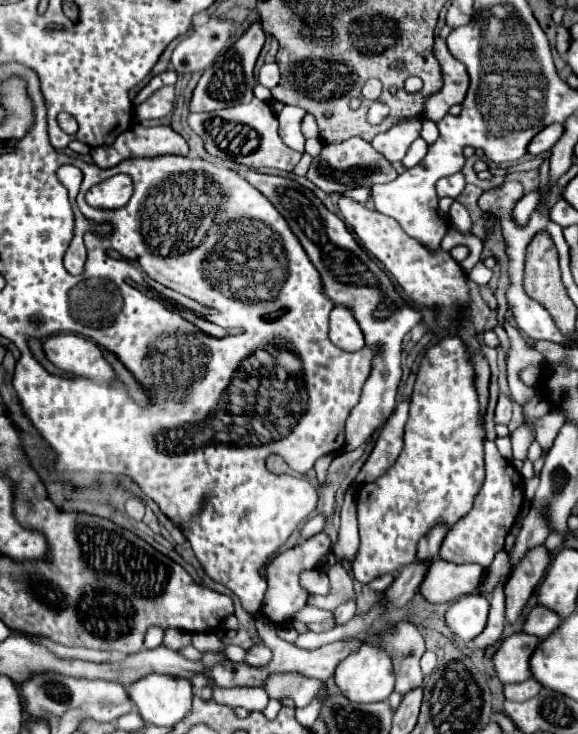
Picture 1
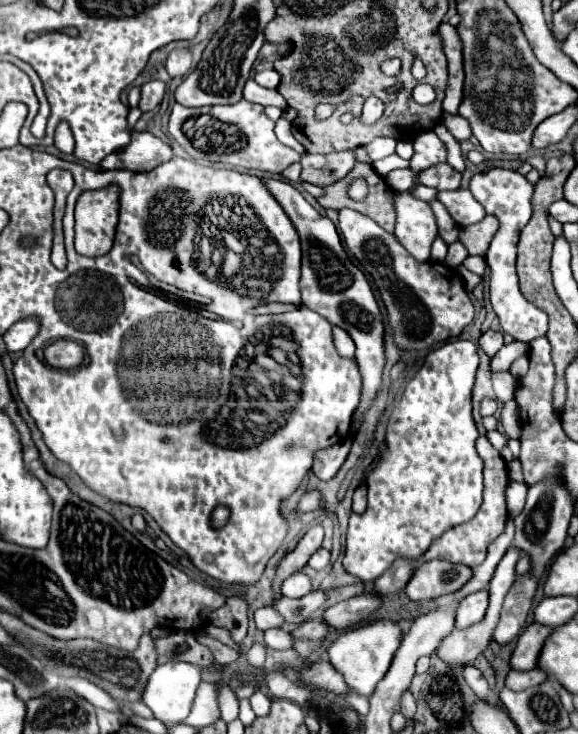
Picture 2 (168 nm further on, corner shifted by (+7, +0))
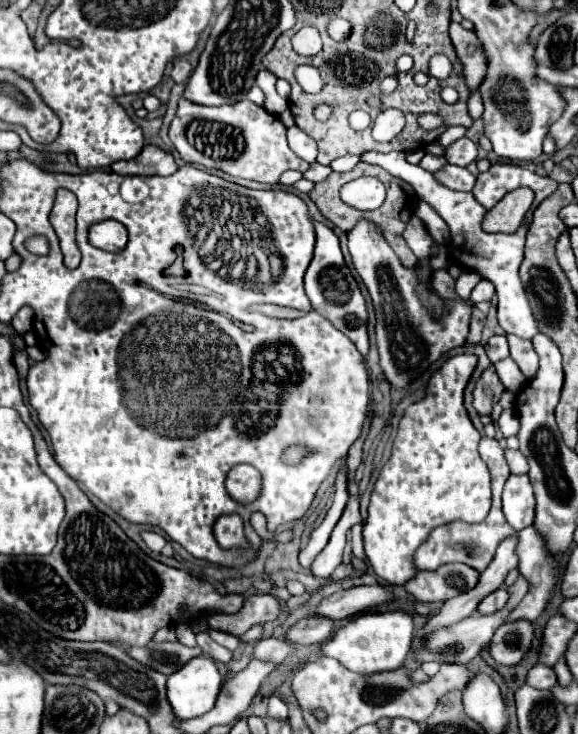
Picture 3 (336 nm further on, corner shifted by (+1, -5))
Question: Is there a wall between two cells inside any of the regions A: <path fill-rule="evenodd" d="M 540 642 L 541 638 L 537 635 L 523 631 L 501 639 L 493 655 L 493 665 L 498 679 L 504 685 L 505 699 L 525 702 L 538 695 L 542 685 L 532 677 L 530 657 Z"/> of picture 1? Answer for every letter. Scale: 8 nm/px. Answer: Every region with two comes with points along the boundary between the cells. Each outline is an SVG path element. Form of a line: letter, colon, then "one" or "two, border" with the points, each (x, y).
A: two, border (531, 677), (517, 681), (504, 685)

